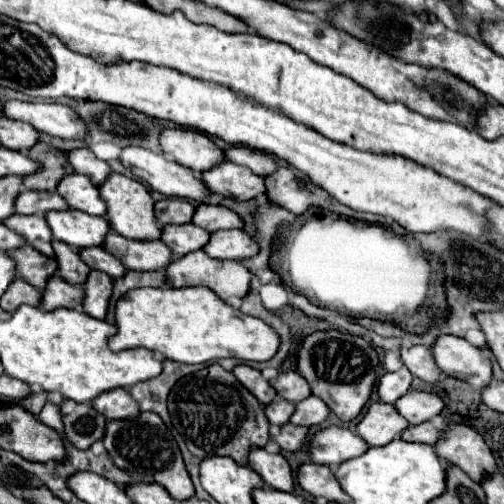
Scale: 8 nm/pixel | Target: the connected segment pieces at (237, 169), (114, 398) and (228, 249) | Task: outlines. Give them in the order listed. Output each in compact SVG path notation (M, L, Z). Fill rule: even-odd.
M228 160L202 172L200 180L210 192L220 192L234 200L252 200L258 194L266 192L264 180L260 176Z
M114 388L110 392L102 392L98 398L90 402L102 416L108 420L116 418L126 418L126 416L136 416L138 404L132 400L132 396L124 388Z
M216 230L202 250L216 260L244 260L258 252L258 244L244 230Z

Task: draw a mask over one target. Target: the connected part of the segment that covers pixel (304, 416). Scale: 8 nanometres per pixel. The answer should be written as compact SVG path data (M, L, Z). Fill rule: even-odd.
M310 394L308 398L304 398L296 404L296 410L294 410L290 422L298 424L298 426L316 426L316 424L322 424L328 414L330 414L328 406L318 396Z

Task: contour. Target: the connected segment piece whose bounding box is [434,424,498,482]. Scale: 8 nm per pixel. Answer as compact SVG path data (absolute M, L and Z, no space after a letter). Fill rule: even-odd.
M448 424L434 450L442 460L460 466L476 482L480 482L484 474L498 470L484 438L466 424Z

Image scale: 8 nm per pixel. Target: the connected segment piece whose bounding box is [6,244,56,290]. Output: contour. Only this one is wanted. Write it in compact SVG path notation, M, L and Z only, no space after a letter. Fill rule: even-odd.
M24 244L6 254L16 262L16 272L38 290L42 290L42 284L46 284L46 276L56 274L56 260L52 258L50 262L48 256L40 254L30 244Z

